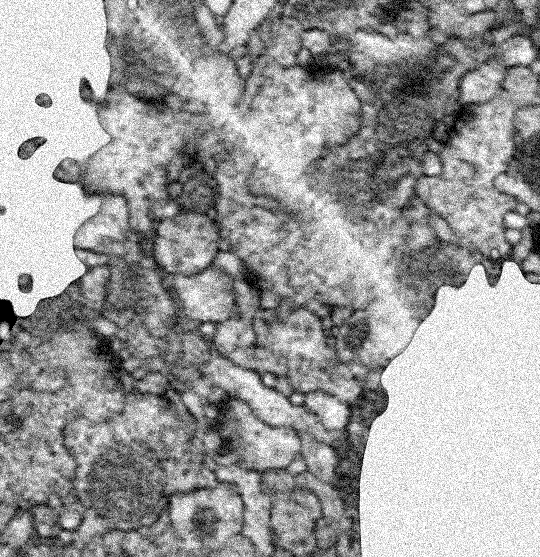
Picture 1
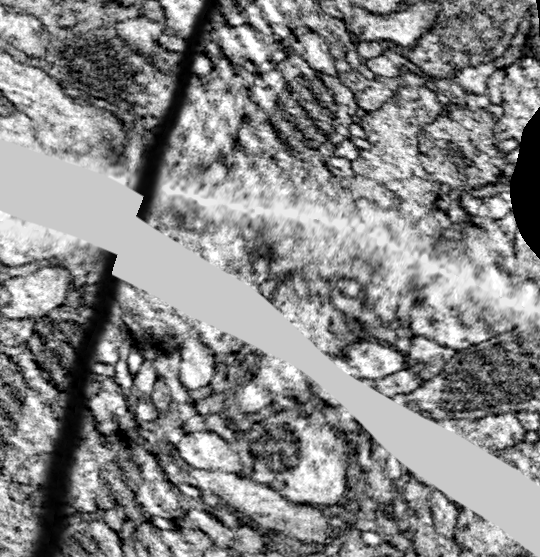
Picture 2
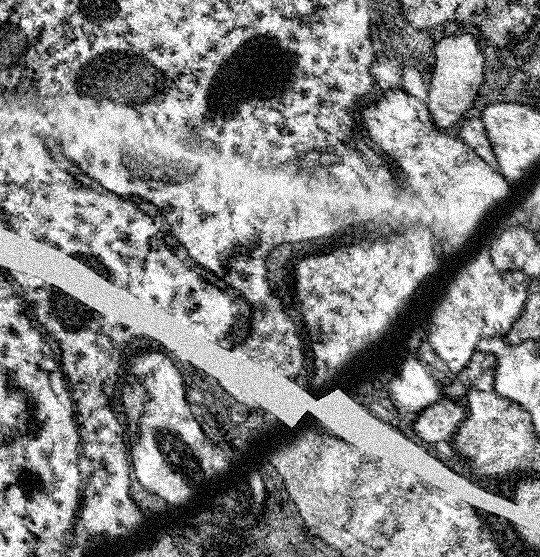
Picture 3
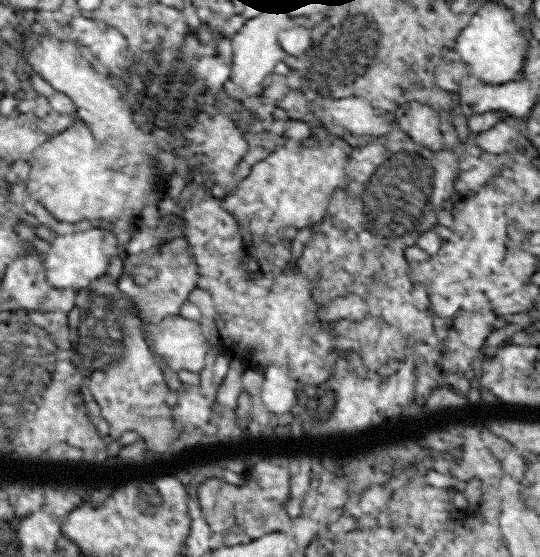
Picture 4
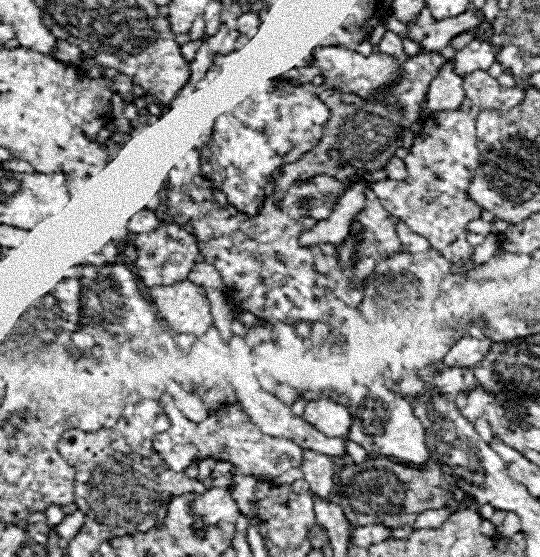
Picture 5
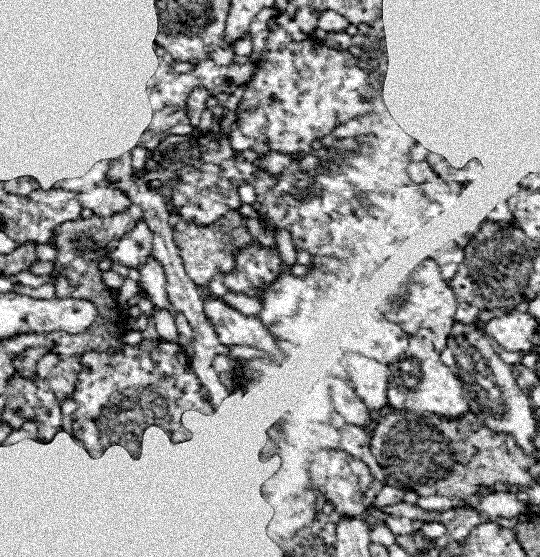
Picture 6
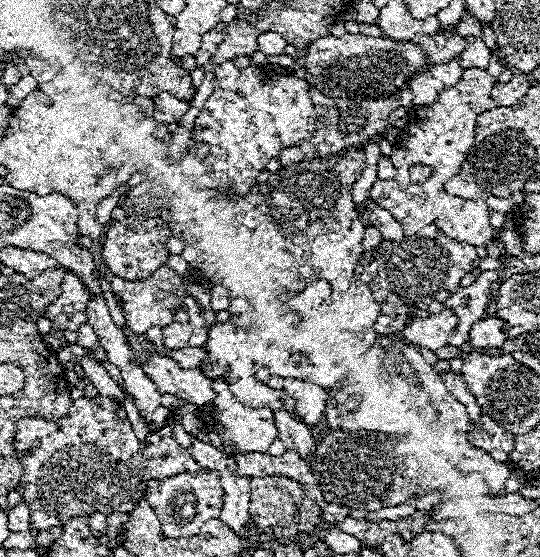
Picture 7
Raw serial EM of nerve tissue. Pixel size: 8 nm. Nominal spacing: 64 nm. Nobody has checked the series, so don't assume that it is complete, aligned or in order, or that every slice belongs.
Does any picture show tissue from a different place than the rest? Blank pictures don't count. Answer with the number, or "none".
3

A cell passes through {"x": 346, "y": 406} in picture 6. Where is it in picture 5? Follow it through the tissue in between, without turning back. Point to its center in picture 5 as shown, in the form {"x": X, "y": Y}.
{"x": 317, "y": 468}

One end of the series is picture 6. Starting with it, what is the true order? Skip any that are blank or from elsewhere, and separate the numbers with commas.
6, 7, 1, 5, 4, 2

